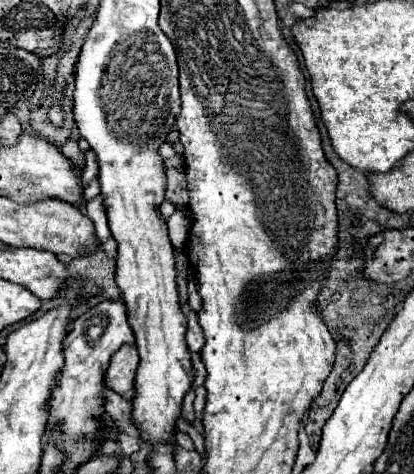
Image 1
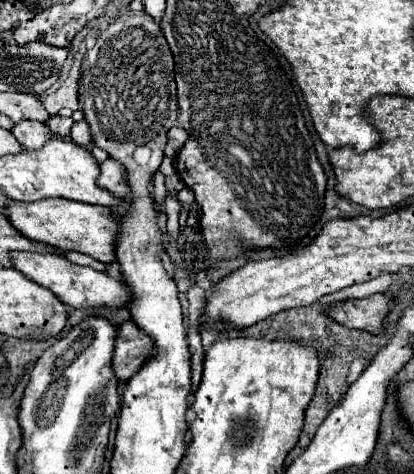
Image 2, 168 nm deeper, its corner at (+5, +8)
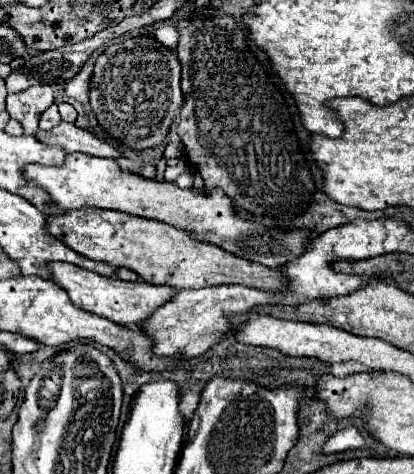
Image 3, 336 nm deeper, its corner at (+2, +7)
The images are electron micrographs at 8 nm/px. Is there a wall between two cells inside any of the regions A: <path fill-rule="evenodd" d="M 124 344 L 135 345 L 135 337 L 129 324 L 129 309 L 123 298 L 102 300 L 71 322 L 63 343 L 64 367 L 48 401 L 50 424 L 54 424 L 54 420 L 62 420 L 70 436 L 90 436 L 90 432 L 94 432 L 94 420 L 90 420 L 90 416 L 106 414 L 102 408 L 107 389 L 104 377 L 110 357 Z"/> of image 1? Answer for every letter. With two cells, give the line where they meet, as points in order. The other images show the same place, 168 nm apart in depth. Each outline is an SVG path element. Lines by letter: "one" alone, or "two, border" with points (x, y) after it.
A: one

